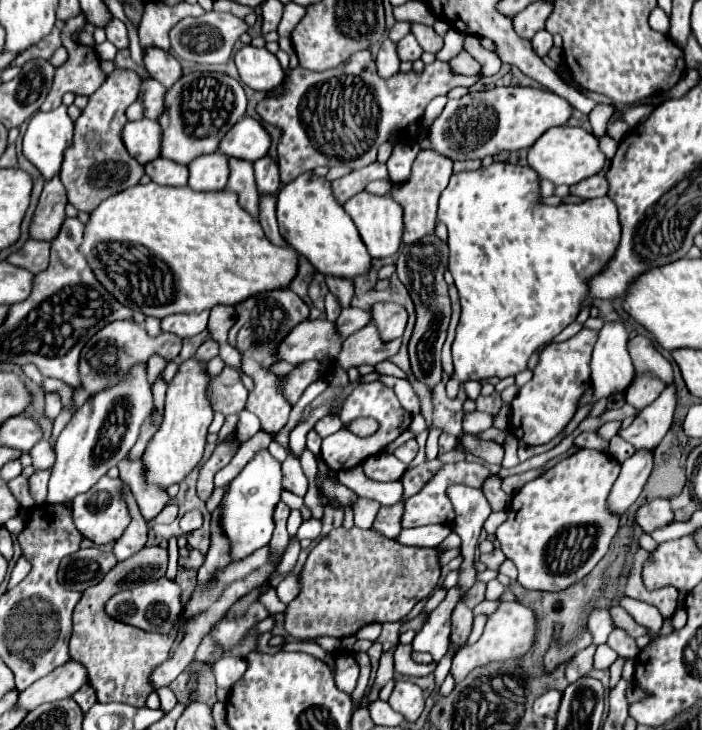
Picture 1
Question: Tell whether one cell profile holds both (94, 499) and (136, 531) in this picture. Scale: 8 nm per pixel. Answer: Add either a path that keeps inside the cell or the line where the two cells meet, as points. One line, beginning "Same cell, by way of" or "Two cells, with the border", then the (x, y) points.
Two cells, with the border (115, 542), (131, 523), (128, 506), (126, 502), (123, 502), (121, 494), (124, 481)

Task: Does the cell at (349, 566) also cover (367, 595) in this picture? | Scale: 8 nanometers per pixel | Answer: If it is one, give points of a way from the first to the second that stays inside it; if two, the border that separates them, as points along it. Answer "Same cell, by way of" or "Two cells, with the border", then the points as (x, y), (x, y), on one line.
Same cell, by way of (364, 577)

